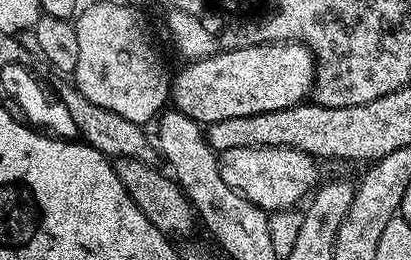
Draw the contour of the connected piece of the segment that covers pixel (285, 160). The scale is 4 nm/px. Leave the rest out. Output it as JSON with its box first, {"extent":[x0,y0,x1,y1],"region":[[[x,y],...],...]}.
{"extent":[218,148,316,212],"region":[[[231,148],[218,156],[220,175],[233,190],[265,212],[290,210],[316,186],[316,160],[289,148]]]}

